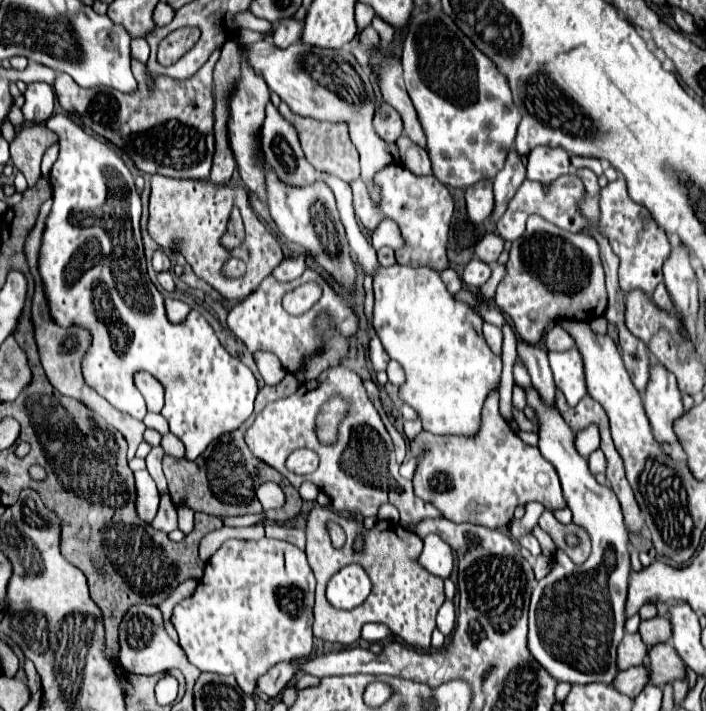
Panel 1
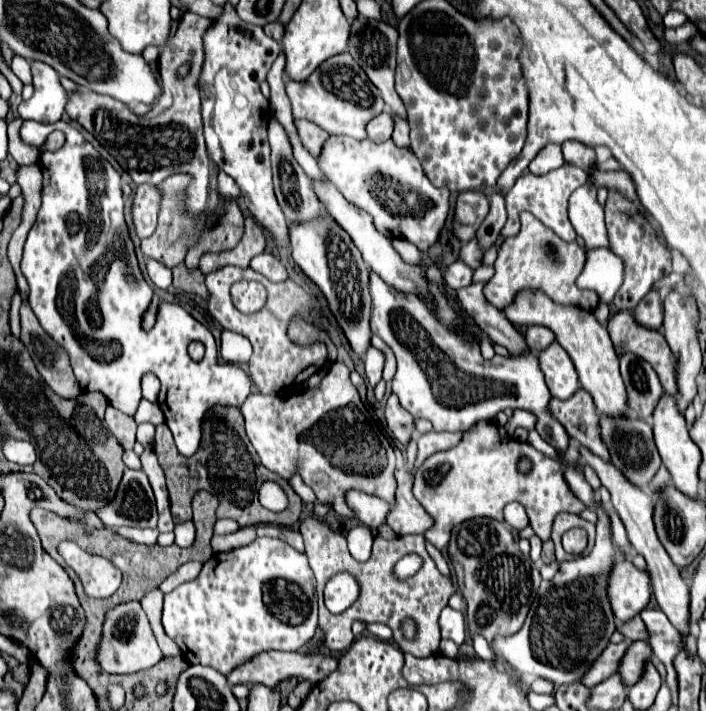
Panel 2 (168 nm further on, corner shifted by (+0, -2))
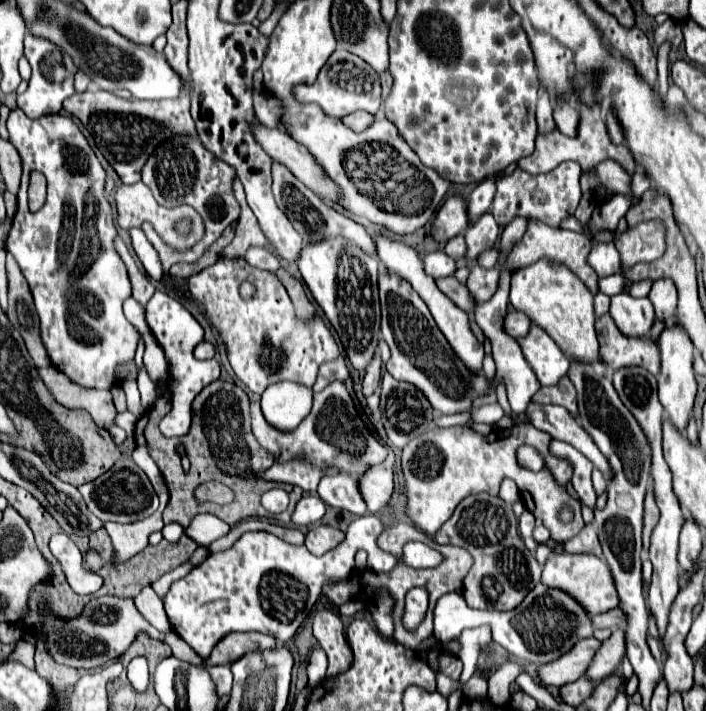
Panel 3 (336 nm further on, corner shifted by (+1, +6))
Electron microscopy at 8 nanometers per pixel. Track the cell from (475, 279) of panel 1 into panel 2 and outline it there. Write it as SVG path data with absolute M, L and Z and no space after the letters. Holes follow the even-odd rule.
M454 261L452 265L448 265L444 271L442 271L442 277L444 277L444 285L448 289L460 289L460 287L466 287L472 283L472 269L470 267L464 267L464 263L460 261Z

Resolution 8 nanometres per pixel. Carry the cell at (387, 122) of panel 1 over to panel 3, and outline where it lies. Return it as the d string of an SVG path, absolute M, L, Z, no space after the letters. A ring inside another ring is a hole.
M355 111L355 113L347 115L347 117L343 117L343 123L347 123L347 127L351 127L357 133L371 127L373 121L375 121L375 115L367 113L367 111Z

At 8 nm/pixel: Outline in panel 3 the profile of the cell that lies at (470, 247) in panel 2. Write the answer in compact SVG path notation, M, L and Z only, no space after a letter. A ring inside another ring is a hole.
M457 235L457 237L453 237L453 239L445 245L445 253L457 261L457 259L463 259L463 257L465 257L465 253L467 253L465 247L467 247L467 245L465 245L465 237L463 237L463 235Z

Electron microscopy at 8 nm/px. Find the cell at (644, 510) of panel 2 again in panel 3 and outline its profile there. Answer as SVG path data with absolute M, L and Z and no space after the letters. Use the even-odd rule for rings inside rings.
M529 403L527 415L531 419L531 425L549 433L557 441L573 445L605 475L607 481L611 481L611 465L607 463L603 453L595 447L595 441L591 439L591 435L587 435L587 431L583 431L581 423L575 417L571 417L567 413L567 409L563 409L559 405L541 407L541 405Z

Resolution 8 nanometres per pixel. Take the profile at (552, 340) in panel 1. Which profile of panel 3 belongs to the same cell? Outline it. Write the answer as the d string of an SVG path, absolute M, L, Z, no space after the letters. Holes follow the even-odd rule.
M509 311L505 317L505 331L513 337L523 337L527 335L531 327L531 319L527 319L527 315L523 315L521 311Z

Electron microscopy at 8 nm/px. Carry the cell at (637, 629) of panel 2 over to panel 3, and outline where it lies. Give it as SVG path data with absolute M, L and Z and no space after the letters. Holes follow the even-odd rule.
M611 609L603 615L593 615L593 625L599 629L615 629L615 627L625 627L627 625L627 617L623 615L621 609Z

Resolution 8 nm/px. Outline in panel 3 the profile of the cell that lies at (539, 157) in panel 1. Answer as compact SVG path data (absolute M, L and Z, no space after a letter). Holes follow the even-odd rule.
M541 91L539 103L537 103L537 125L539 125L537 133L541 133L541 135L547 135L555 129L552 99L545 91Z

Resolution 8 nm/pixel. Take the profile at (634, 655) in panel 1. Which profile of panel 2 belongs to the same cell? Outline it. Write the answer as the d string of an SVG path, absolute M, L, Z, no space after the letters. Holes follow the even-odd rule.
M622 641L618 645L608 645L600 657L596 657L590 665L590 669L584 673L584 677L580 679L582 685L586 687L594 687L596 683L608 679L610 675L616 673L616 663L620 663L620 655L624 655L624 647L628 647L628 641Z

